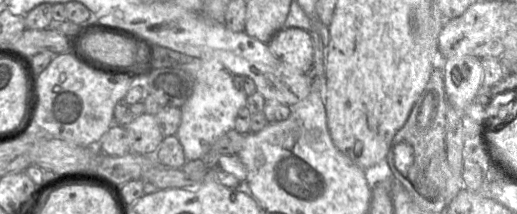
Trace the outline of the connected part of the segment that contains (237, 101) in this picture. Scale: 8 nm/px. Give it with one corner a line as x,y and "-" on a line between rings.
183,54
179,66
165,68
182,68
193,77
192,91
180,107
181,123
175,136
183,146
186,161
203,158
221,135
234,129
239,110
246,107
247,95
235,87
233,74
216,60
202,60

